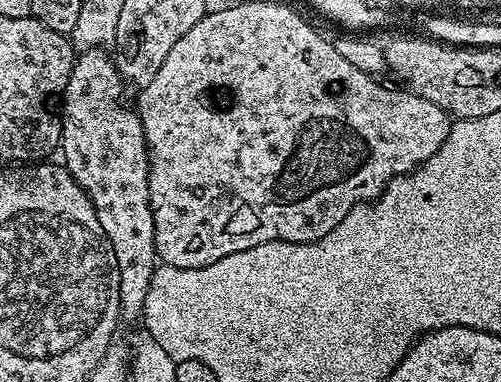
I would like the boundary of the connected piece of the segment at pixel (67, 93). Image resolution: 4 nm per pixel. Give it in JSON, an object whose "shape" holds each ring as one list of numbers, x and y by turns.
{"shape":[[106,48,84,49,76,56,75,66,69,75,69,83,63,92,61,102,61,124,59,127,59,149,63,158,62,164,73,175,73,179,85,191,85,195,93,203,97,211,97,219,113,247,113,255,117,255,117,267,119,268,119,312,124,318,138,318,143,311,145,303,145,291,149,291,149,279,153,279,153,271,157,267,157,254,155,251,155,232,153,231,153,211,151,210,151,200,149,199,149,155,147,154,147,140,143,130,143,119,138,112,135,113,127,106,127,93,125,90,123,76,117,71,115,58]]}

